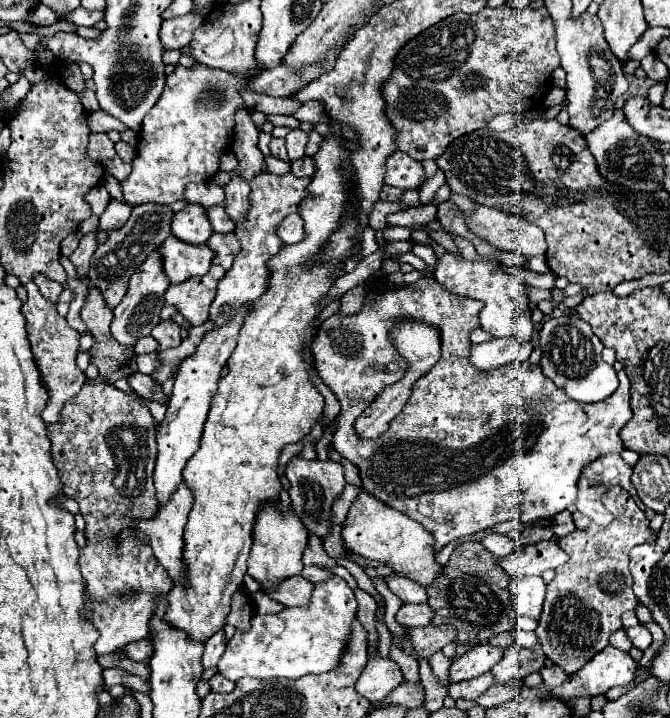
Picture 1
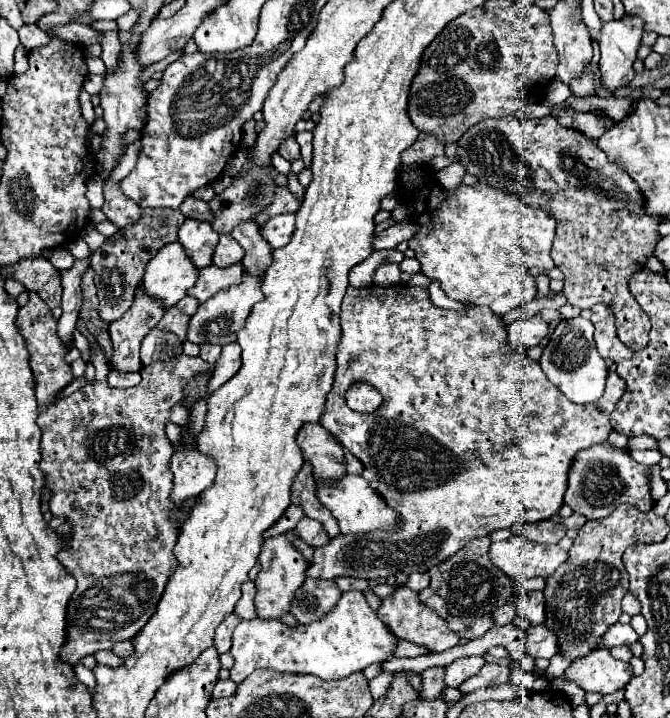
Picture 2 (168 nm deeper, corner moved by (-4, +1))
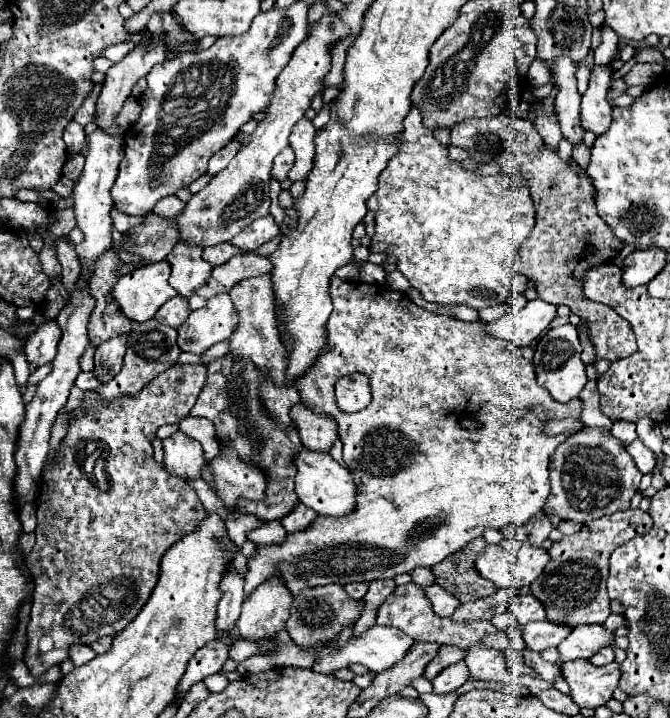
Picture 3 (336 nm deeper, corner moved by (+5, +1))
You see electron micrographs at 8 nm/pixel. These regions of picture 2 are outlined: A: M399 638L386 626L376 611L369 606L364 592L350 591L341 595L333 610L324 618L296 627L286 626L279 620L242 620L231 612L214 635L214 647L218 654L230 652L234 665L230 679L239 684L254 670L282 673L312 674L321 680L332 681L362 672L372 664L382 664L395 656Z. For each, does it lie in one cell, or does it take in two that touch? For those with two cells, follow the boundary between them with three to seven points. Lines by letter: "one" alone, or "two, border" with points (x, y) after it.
A: two, border (242, 620), (231, 634), (230, 651)

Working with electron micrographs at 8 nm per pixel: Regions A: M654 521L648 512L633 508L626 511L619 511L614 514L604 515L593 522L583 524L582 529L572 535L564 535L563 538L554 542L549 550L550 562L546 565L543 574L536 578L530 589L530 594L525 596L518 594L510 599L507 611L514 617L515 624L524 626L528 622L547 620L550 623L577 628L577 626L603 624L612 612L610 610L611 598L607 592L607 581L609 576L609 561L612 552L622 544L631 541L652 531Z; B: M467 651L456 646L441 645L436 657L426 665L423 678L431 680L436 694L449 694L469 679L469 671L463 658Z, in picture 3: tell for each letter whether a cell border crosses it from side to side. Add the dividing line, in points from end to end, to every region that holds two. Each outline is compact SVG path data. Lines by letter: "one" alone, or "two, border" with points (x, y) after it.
A: two, border (531, 593), (540, 601), (545, 609), (547, 619)
B: two, border (462, 659), (442, 669), (431, 680)

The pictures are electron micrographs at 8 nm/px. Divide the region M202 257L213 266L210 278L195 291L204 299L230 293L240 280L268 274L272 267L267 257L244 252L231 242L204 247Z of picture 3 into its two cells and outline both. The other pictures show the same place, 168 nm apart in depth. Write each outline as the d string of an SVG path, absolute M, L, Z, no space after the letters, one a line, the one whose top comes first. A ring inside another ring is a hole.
M223 242L222 244L204 247L202 257L215 267L228 262L232 256L242 254L243 252L243 249L234 246L231 242Z
M243 252L232 256L228 262L213 267L210 278L195 293L204 299L210 299L219 293L230 293L240 280L268 274L271 267L272 262L267 257Z

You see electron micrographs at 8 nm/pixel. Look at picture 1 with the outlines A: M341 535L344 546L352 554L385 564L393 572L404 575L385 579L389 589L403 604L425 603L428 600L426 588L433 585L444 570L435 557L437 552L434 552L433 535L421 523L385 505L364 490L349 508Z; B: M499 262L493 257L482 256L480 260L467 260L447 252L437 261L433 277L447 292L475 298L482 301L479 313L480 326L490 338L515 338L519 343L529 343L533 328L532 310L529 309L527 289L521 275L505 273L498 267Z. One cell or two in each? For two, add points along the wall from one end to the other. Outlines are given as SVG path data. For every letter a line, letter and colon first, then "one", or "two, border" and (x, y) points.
A: two, border (404, 577), (410, 578), (426, 587)
B: one

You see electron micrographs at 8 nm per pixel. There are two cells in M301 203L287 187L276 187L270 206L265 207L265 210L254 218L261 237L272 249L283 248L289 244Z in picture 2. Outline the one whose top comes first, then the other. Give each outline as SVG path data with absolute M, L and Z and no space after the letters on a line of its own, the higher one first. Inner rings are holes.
M276 187L272 203L254 218L254 222L261 227L269 218L277 217L278 214L297 213L301 203L302 201L297 200L287 187Z
M296 213L278 214L269 218L265 225L259 227L261 237L272 249L283 248L289 244L295 230Z

